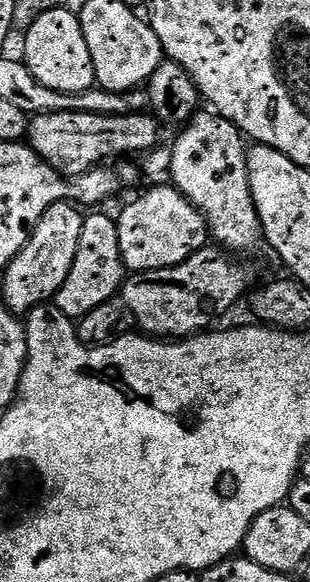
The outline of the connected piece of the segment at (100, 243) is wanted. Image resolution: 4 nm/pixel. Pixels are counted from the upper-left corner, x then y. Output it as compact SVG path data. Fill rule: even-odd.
M92 211L85 216L82 223L82 235L78 238L78 255L74 255L74 267L70 267L70 275L66 275L66 283L62 283L62 287L57 291L54 298L56 308L61 309L67 317L73 319L82 318L90 311L109 304L115 298L112 296L115 293L117 296L121 292L126 280L122 247L118 247L116 217L112 215L107 217L106 214L100 212L104 211Z

